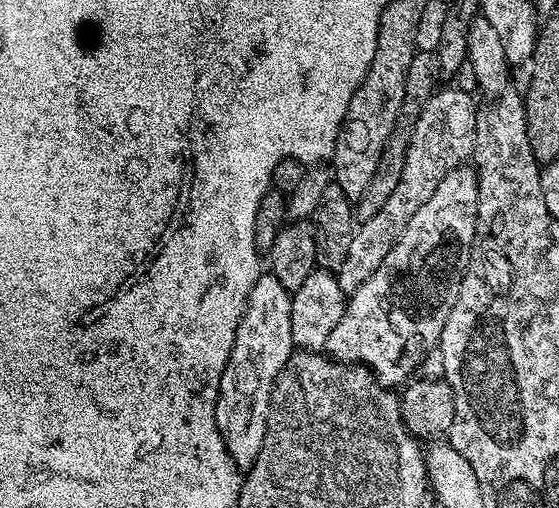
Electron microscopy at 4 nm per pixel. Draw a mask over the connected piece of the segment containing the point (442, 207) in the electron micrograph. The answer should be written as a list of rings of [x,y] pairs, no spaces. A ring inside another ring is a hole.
[[[470,165],[458,166],[443,177],[433,196],[413,212],[409,224],[405,224],[385,260],[381,260],[377,272],[373,272],[373,276],[369,276],[369,280],[348,297],[341,324],[333,328],[325,347],[330,357],[337,362],[366,366],[388,388],[402,387],[416,373],[424,355],[438,347],[445,320],[449,320],[449,312],[457,300],[461,280],[471,259],[471,245],[475,242],[478,199],[479,175]]]

